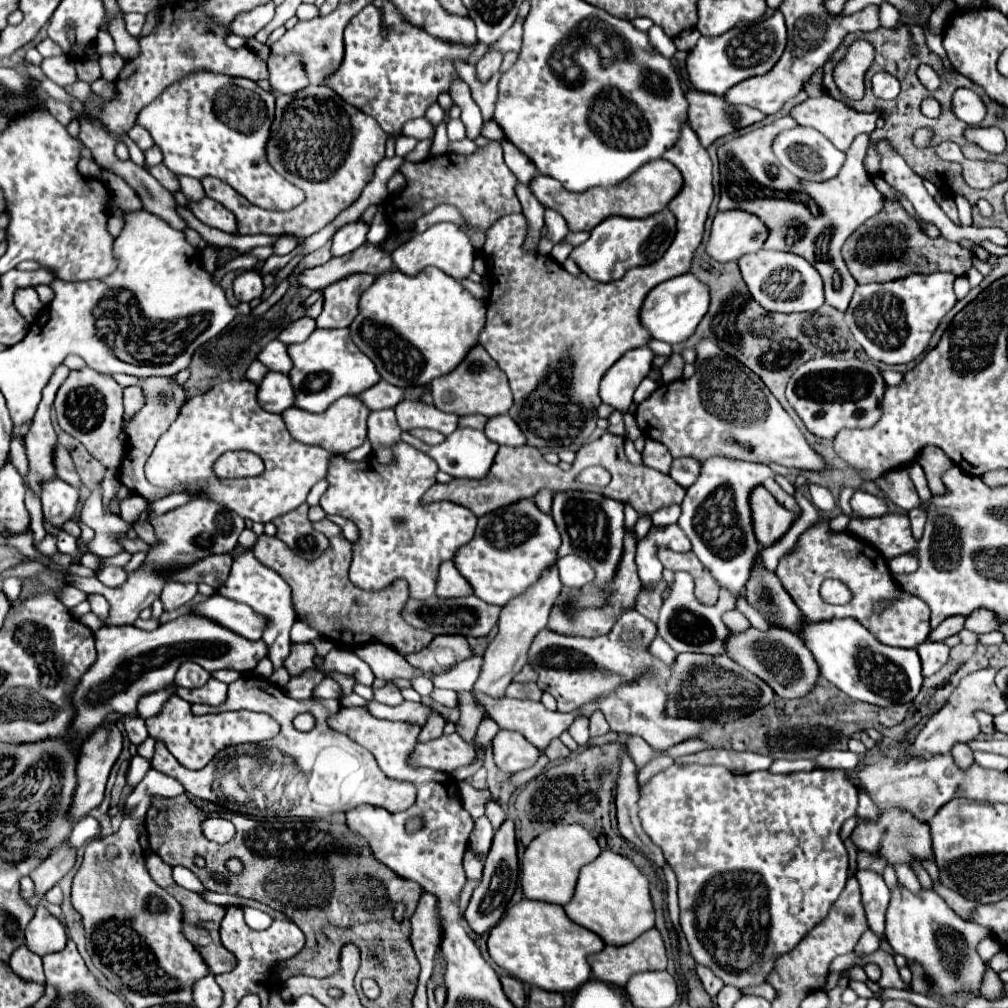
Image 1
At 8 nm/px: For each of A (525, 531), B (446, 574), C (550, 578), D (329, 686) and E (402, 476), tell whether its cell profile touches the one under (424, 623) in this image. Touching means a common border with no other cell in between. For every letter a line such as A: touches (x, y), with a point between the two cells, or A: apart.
A: touches (487, 601)
B: touches (452, 597)
C: touches (499, 617)
D: apart
E: touches (421, 600)

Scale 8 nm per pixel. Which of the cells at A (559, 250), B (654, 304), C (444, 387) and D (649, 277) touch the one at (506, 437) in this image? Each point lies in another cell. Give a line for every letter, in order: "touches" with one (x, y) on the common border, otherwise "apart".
A: apart
B: apart
C: touches (497, 415)
D: touches (518, 427)

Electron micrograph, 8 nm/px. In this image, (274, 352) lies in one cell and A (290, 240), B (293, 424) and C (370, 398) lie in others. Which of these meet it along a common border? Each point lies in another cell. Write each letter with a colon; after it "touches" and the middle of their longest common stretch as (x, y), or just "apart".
A: apart
B: apart
C: apart

